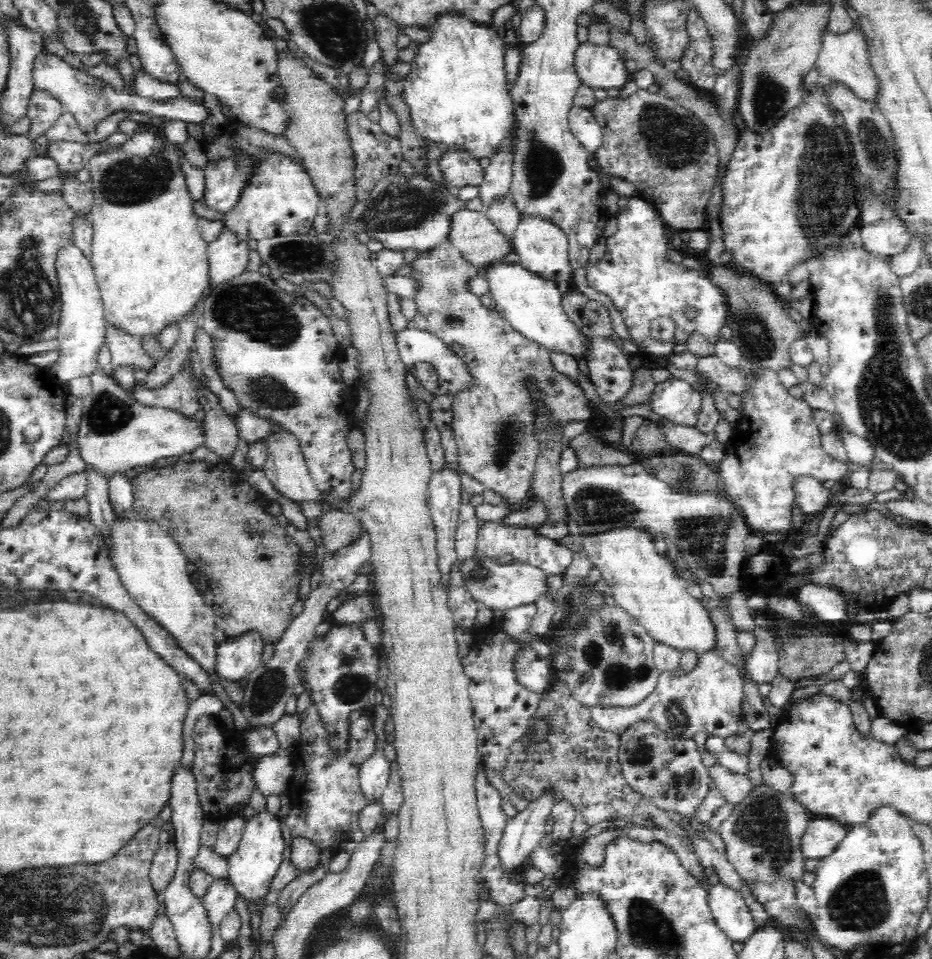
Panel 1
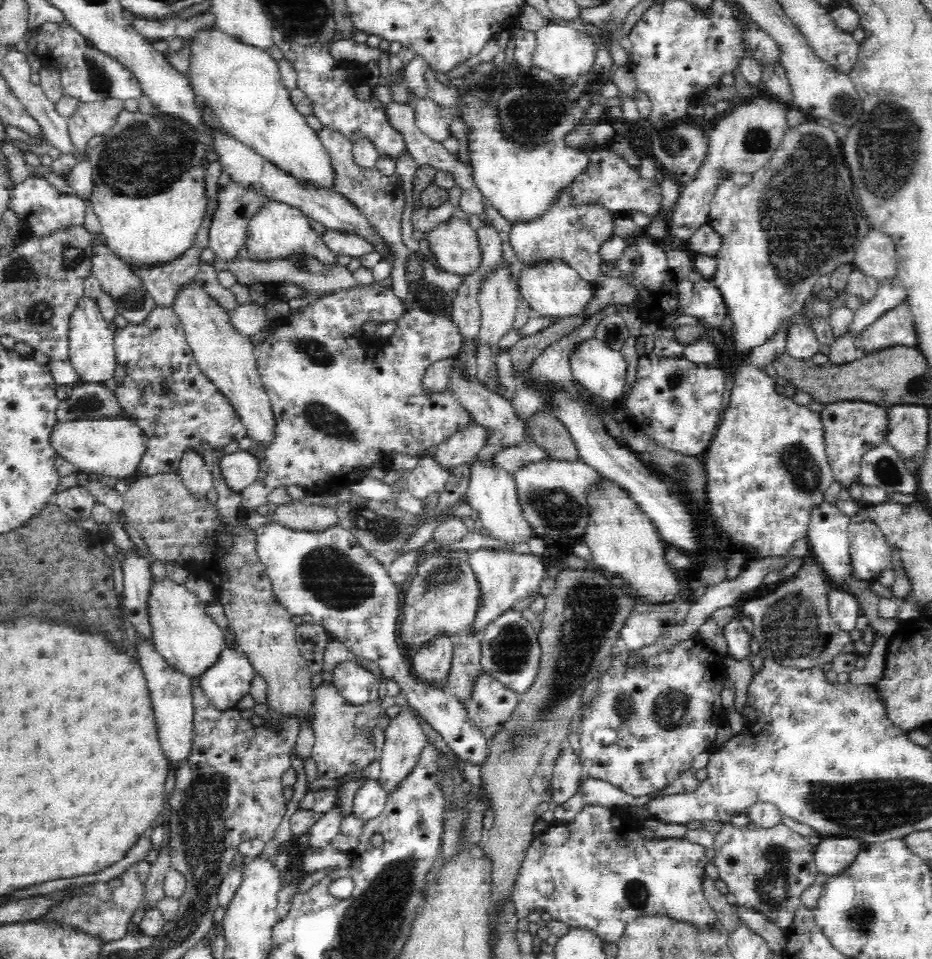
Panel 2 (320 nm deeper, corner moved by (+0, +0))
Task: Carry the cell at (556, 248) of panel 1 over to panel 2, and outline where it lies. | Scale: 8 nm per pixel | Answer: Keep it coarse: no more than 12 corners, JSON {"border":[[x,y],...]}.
{"border":[[564,259],[526,263],[520,291],[539,316],[579,313],[595,285]]}

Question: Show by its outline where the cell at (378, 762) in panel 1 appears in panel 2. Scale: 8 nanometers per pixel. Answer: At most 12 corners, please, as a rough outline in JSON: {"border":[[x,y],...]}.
{"border":[[378,779],[356,790],[352,813],[366,822],[384,810],[387,792]]}

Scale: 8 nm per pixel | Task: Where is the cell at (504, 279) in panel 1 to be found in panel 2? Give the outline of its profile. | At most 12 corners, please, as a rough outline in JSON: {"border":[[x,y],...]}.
{"border":[[592,336],[568,358],[585,390],[611,403],[624,390],[620,351]]}

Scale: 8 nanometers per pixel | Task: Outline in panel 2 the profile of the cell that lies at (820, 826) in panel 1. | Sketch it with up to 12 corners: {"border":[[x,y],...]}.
{"border":[[822,837],[813,850],[817,872],[839,873],[862,845],[852,837]]}

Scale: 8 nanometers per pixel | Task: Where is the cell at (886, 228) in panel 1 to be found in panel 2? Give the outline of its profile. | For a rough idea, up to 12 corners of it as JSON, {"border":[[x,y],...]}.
{"border":[[870,229],[857,244],[853,265],[883,278],[897,274],[896,245]]}

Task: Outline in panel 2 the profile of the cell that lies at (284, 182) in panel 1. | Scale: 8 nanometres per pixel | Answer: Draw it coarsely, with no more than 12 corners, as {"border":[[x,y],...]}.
{"border":[[267,200],[248,221],[248,257],[334,254],[302,209]]}

